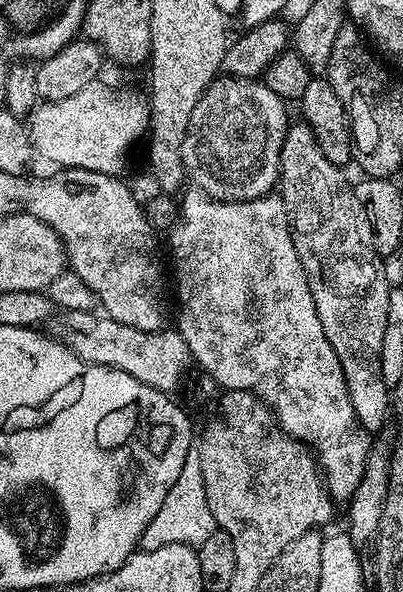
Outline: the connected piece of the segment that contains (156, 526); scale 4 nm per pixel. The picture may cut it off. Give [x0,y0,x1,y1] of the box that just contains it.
[139,449,216,551]

